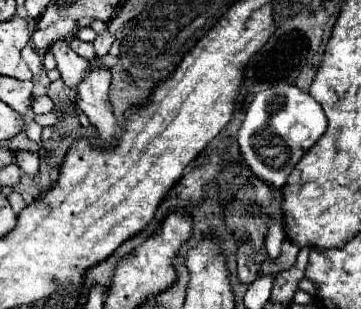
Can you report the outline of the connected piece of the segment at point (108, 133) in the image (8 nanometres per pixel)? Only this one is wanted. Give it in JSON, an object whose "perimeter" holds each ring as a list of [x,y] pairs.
{"perimeter":[[[93,69],[91,75],[77,87],[77,105],[89,117],[97,129],[99,141],[111,145],[117,133],[117,121],[109,103],[111,73],[105,69]]]}

